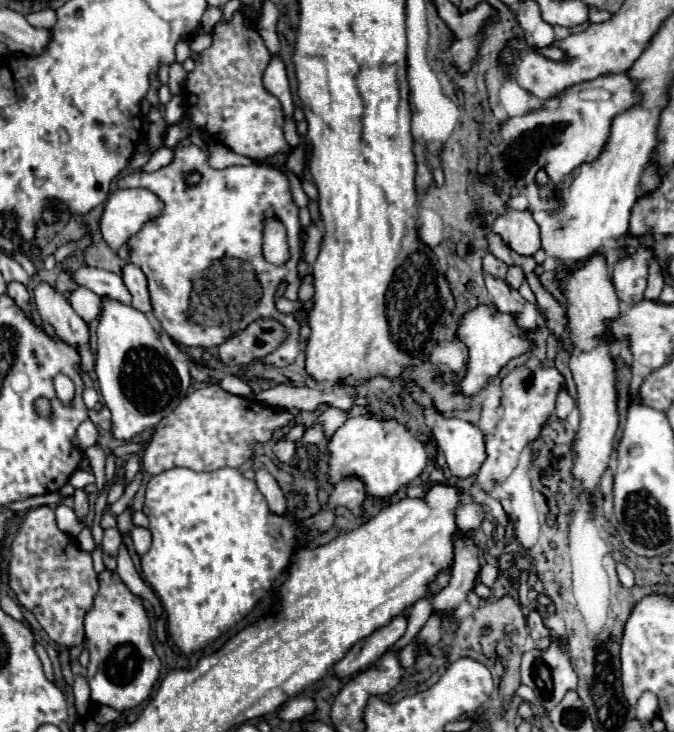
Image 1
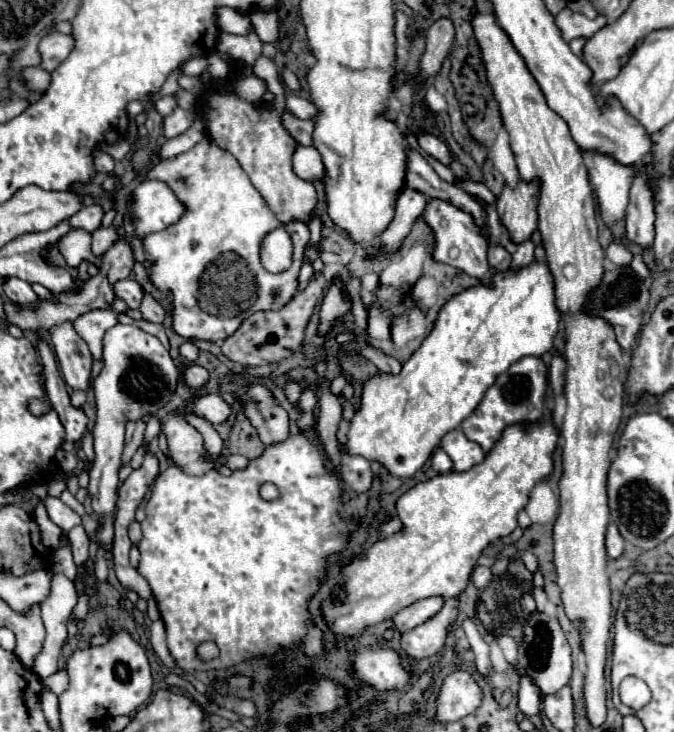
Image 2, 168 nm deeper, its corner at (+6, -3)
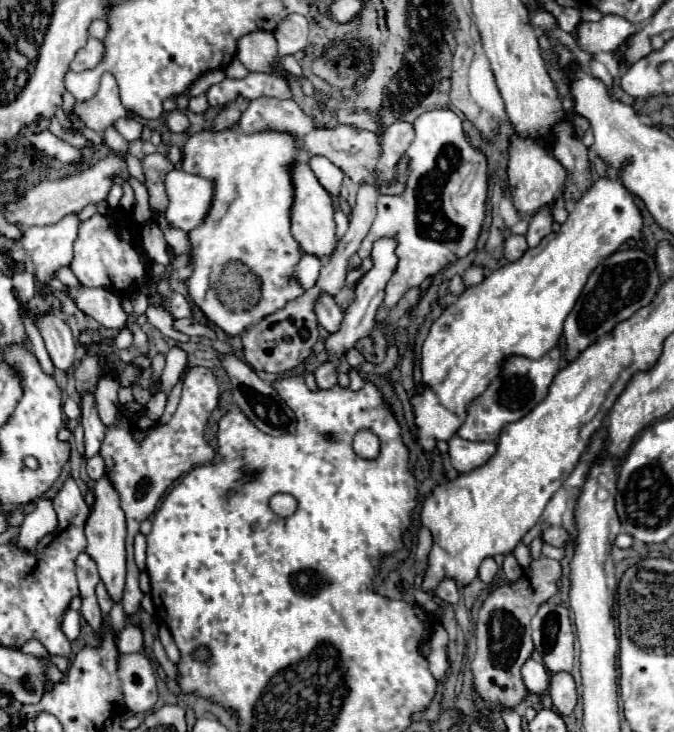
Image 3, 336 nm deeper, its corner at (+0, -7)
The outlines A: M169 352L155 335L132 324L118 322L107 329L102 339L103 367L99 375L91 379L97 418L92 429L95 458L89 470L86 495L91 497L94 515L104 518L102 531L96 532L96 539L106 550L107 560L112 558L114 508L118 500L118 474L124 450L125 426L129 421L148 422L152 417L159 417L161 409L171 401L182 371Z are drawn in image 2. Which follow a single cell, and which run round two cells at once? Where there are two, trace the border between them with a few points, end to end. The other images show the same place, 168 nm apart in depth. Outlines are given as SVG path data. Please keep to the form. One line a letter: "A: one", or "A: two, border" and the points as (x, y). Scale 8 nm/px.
A: one

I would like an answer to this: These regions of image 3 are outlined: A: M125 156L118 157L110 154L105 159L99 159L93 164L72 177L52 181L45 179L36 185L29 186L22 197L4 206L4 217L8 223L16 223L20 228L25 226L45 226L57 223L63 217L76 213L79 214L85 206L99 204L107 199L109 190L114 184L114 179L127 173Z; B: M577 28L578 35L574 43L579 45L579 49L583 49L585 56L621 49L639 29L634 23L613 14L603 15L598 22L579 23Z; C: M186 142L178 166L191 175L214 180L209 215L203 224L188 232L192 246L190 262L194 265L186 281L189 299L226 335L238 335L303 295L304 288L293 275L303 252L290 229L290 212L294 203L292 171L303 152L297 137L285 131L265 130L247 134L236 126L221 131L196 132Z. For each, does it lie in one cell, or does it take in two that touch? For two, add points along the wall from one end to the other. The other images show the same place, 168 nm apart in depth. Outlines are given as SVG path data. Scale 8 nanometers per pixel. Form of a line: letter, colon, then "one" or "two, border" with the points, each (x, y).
A: one
B: one
C: one

